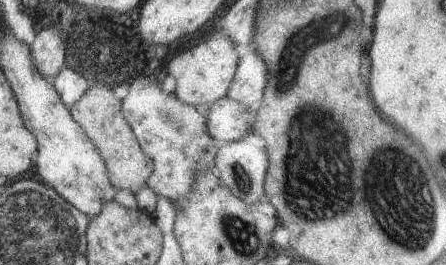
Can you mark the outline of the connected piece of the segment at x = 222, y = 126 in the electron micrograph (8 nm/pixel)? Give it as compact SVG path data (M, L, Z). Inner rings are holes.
M227 97L219 99L210 107L207 115L209 135L217 141L235 141L241 139L243 131L251 131L254 122L254 109L247 108Z

